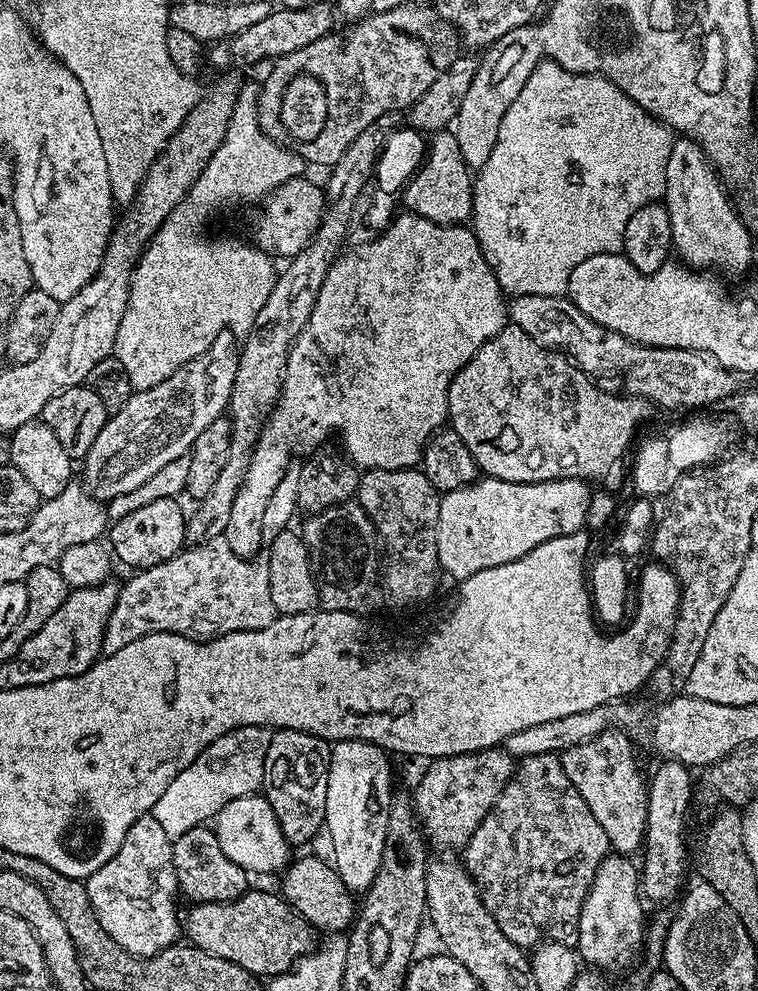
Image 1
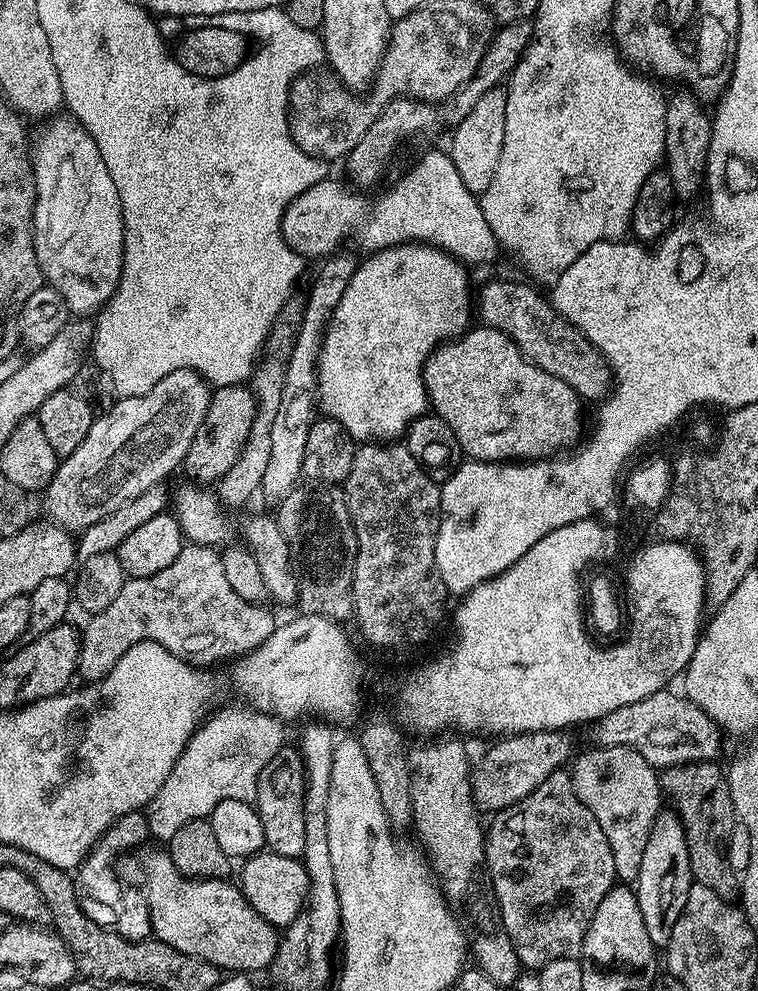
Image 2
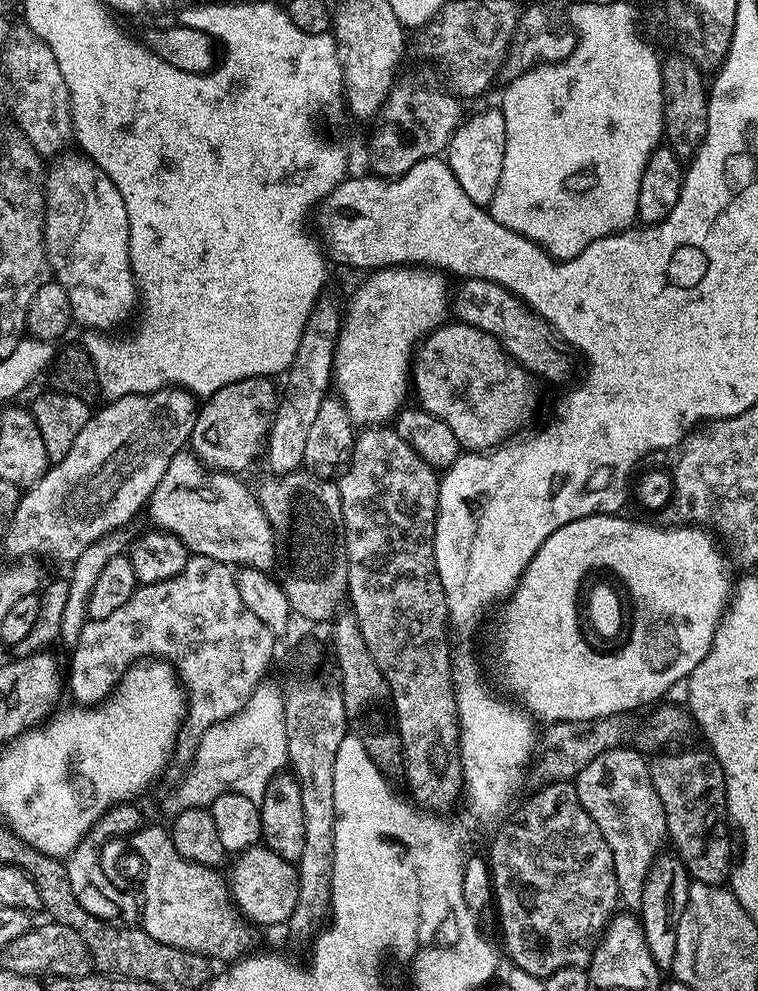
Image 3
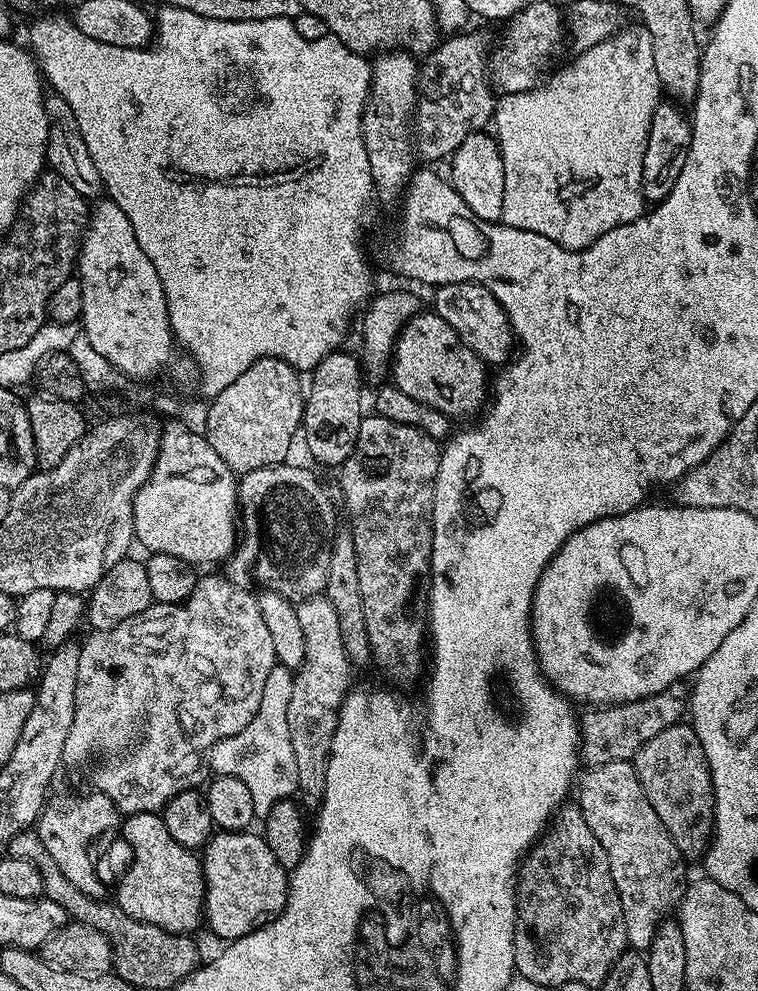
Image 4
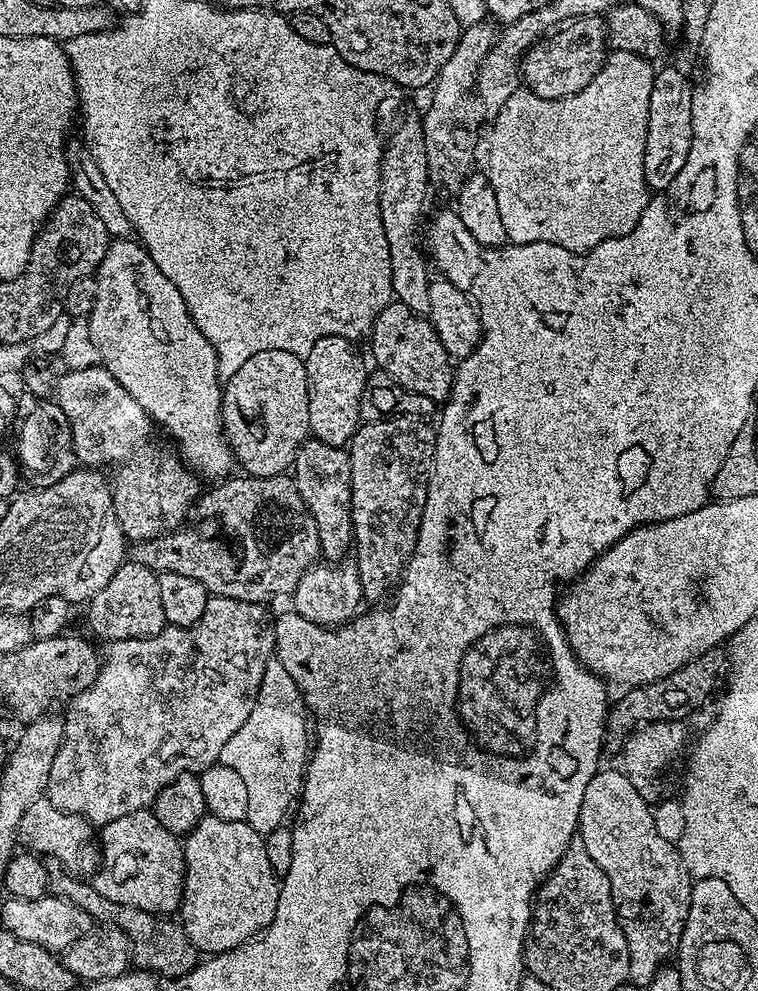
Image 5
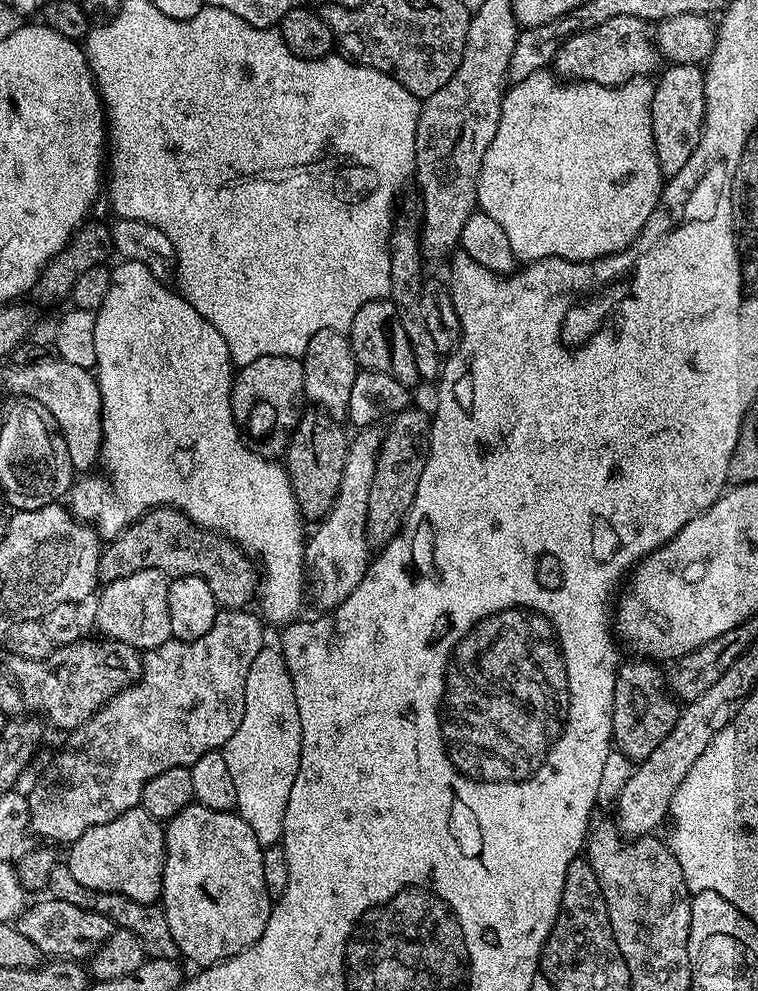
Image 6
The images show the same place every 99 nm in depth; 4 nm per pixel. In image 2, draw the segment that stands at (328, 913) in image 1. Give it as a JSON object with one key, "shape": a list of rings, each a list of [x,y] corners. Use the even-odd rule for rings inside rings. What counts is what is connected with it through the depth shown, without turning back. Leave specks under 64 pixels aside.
{"shape":[[[261,850],[243,861],[238,887],[254,910],[266,922],[283,930],[294,922],[299,912],[304,911],[308,898],[308,875],[303,859],[294,856],[279,856],[276,852]]]}

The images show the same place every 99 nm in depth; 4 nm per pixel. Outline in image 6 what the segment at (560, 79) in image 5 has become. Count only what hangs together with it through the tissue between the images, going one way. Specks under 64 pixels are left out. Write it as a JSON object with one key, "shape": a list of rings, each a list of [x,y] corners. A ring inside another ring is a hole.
{"shape":[[[619,16],[585,32],[573,34],[558,50],[554,72],[557,77],[567,78],[572,82],[617,88],[635,76],[651,77],[657,71],[656,63],[661,63],[661,60],[650,35],[649,25],[638,18]]]}

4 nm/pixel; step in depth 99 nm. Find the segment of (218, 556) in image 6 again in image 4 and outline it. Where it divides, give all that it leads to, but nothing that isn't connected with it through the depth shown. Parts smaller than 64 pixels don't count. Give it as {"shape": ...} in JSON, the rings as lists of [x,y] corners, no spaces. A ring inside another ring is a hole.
{"shape":[[[293,462],[271,464],[243,473],[238,480],[238,508],[242,513],[242,532],[249,536],[248,544],[237,543],[236,551],[227,561],[226,575],[238,586],[248,588],[248,563],[256,556],[256,580],[261,589],[279,592],[289,598],[307,598],[321,595],[327,589],[330,574],[332,543],[338,531],[336,508],[320,480],[308,468],[299,468]]]}

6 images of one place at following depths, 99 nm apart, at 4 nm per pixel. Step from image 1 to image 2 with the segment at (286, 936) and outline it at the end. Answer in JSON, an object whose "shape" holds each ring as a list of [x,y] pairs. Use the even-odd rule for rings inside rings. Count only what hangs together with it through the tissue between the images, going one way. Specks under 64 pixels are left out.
{"shape":[[[164,850],[152,852],[145,858],[144,876],[148,879],[148,913],[152,923],[151,935],[155,939],[166,942],[166,946],[174,946],[174,950],[182,950],[182,954],[202,958],[228,974],[253,974],[263,968],[265,971],[271,965],[272,959],[276,957],[278,929],[260,917],[258,910],[250,906],[239,887],[233,881],[231,884],[231,879],[198,880],[184,876]]]}

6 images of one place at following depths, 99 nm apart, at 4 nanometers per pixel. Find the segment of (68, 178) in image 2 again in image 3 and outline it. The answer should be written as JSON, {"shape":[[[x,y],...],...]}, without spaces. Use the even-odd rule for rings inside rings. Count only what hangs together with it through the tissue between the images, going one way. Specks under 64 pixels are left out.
{"shape":[[[61,159],[61,164],[47,173],[44,245],[55,283],[61,284],[66,294],[70,294],[73,321],[77,325],[85,324],[88,330],[108,330],[104,328],[114,327],[119,320],[130,319],[136,304],[138,308],[138,285],[130,258],[130,222],[118,186],[114,186],[114,182],[110,182],[110,178],[106,178],[102,169],[91,160],[79,159]]]}

